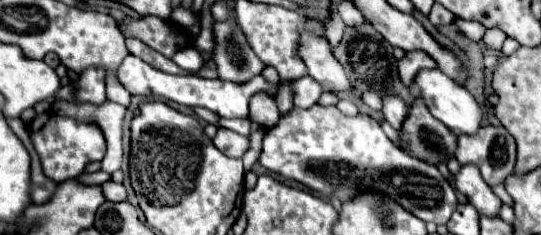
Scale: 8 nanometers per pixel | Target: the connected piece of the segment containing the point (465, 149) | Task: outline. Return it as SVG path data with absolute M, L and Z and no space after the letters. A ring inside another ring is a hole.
M482 126L474 136L460 134L456 160L460 164L476 164L486 184L502 184L516 162L516 144L504 126Z

